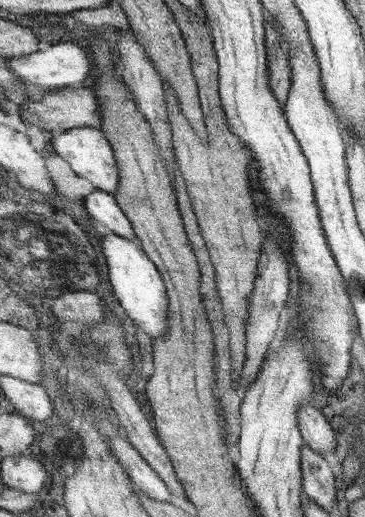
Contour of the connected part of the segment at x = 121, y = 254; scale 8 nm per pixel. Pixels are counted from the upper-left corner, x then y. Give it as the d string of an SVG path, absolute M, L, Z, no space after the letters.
M109 232L102 238L101 250L108 266L109 282L114 295L127 316L132 319L151 339L162 337L168 332L168 314L170 314L170 296L165 278L155 262L145 253L138 241L124 238L122 235Z

